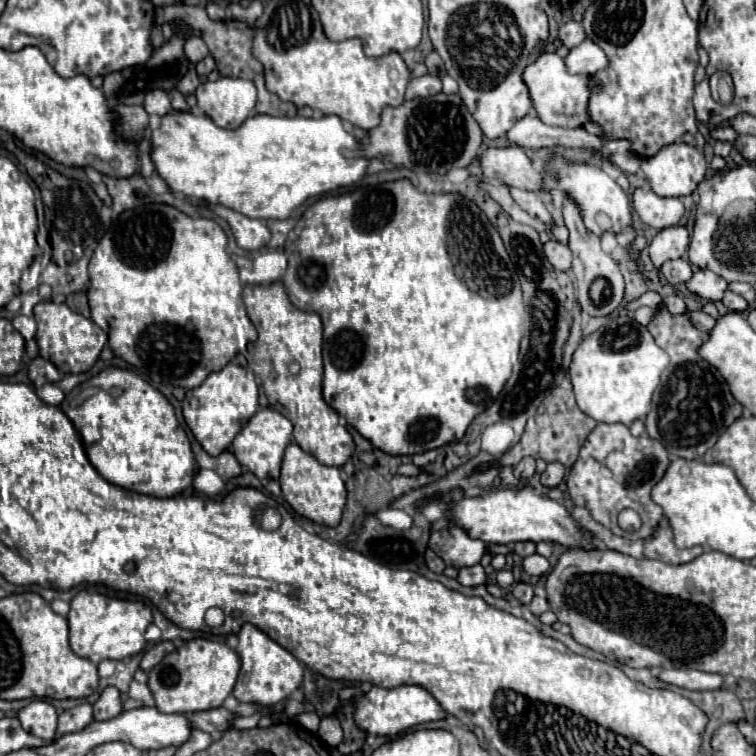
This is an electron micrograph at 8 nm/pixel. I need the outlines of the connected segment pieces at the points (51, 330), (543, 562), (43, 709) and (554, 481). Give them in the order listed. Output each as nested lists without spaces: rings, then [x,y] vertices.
[[[39,302],[33,312],[37,320],[35,338],[39,344],[39,356],[53,362],[61,374],[81,374],[91,370],[99,358],[101,348],[107,344],[107,334],[91,318],[73,312],[67,304]]]
[[[533,554],[533,556],[527,556],[523,560],[523,568],[531,576],[541,576],[541,574],[545,574],[549,570],[549,560],[539,556],[539,554]]]
[[[33,700],[29,706],[25,706],[19,714],[21,726],[43,740],[51,740],[57,730],[57,712],[55,708],[45,700]]]
[[[551,462],[547,464],[547,470],[541,474],[541,484],[547,488],[555,488],[563,482],[565,478],[565,466],[559,462]]]

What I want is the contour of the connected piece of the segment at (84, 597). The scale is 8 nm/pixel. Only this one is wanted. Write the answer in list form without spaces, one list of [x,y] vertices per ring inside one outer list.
[[[81,590],[71,600],[69,610],[69,644],[71,650],[99,664],[101,660],[123,660],[127,656],[139,654],[145,648],[145,630],[151,624],[151,608],[143,600],[107,596],[97,590]]]

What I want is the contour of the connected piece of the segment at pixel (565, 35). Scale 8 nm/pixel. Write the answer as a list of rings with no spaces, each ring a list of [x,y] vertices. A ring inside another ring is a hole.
[[[571,20],[571,22],[567,22],[567,24],[561,26],[559,38],[563,40],[563,44],[565,44],[567,48],[573,48],[573,46],[581,44],[581,42],[587,38],[587,34],[583,32],[583,24],[581,24],[581,22]]]

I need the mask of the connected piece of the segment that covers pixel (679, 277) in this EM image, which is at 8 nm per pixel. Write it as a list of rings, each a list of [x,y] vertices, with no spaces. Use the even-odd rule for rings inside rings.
[[[679,258],[679,260],[669,260],[667,264],[663,264],[661,274],[665,276],[669,284],[683,284],[691,278],[693,272],[691,272],[691,264]]]

